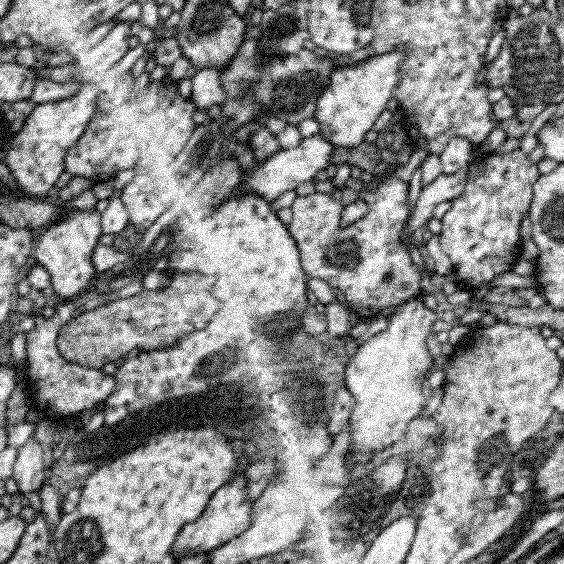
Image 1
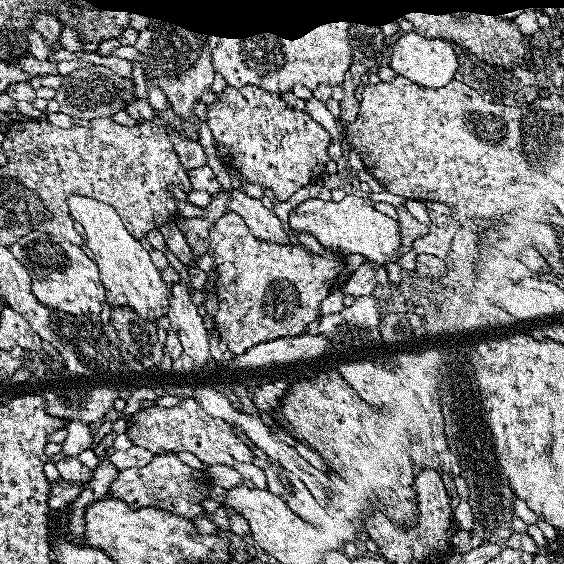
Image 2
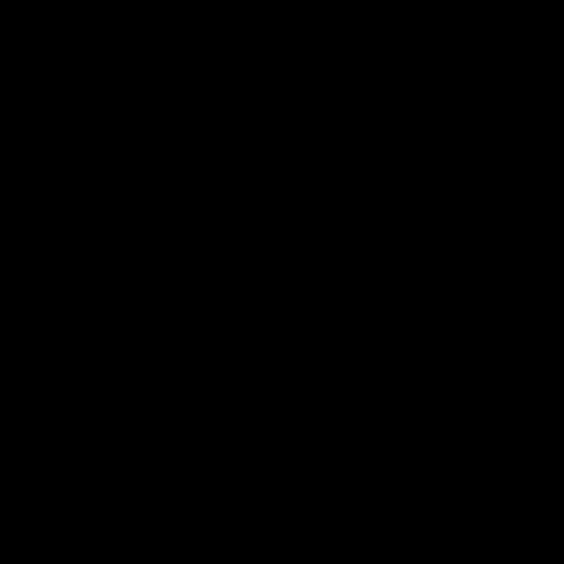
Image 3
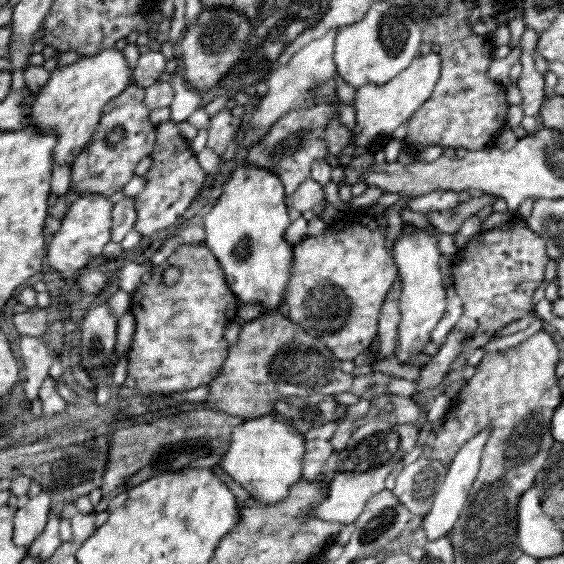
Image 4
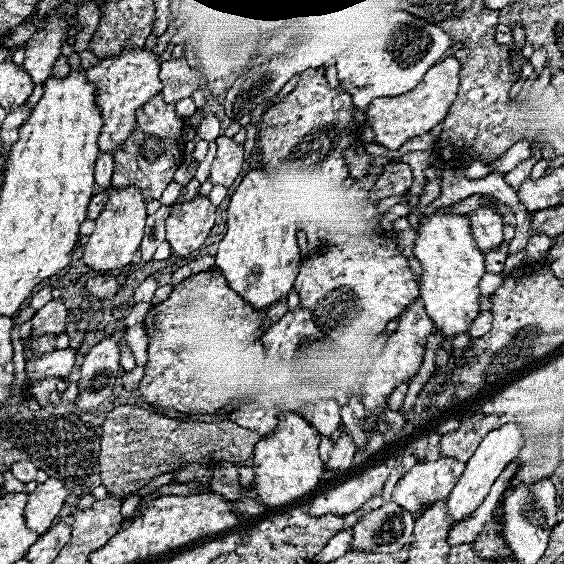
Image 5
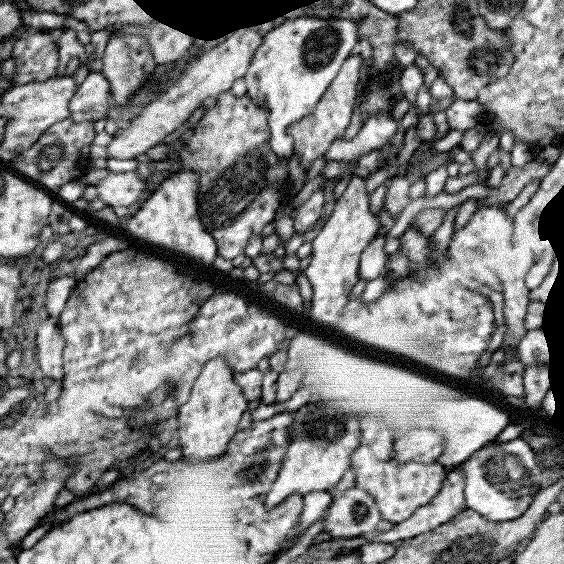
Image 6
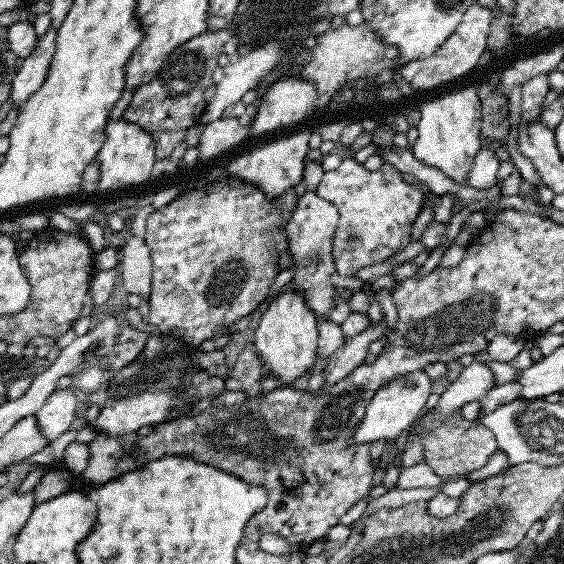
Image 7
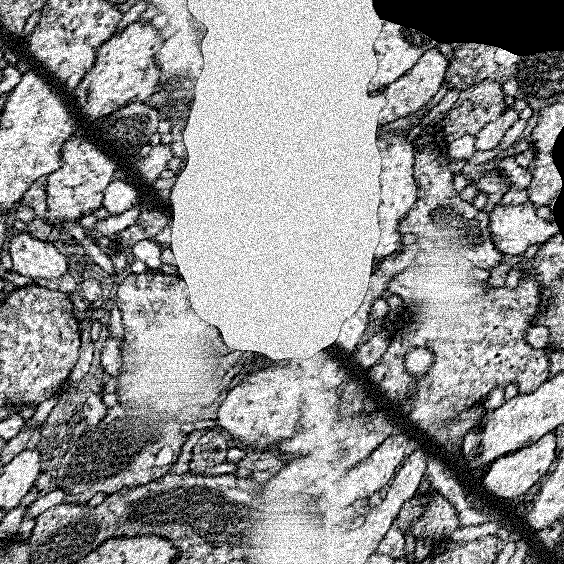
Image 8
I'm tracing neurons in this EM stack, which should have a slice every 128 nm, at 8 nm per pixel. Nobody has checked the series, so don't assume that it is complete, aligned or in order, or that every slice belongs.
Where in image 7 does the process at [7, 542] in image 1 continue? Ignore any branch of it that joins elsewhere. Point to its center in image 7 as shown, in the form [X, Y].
[55, 418]

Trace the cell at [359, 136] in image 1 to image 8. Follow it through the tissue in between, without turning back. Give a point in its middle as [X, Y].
[402, 98]

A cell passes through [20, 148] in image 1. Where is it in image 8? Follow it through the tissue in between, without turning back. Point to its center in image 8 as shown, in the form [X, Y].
[124, 74]

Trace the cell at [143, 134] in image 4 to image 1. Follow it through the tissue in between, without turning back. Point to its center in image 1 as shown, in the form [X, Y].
[104, 150]

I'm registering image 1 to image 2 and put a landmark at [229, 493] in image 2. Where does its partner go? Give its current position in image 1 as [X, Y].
[94, 197]

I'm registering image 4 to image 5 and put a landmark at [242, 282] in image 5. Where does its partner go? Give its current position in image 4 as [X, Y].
[229, 256]

